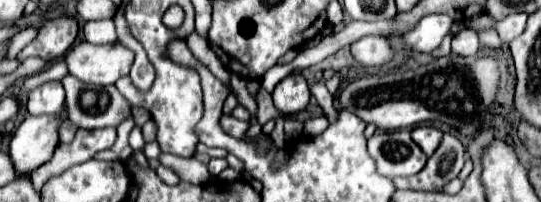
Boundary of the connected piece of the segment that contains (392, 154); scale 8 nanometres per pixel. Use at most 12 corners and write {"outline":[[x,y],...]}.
{"outline":[[409,129],[375,133],[369,155],[387,177],[413,177],[427,163]]}

